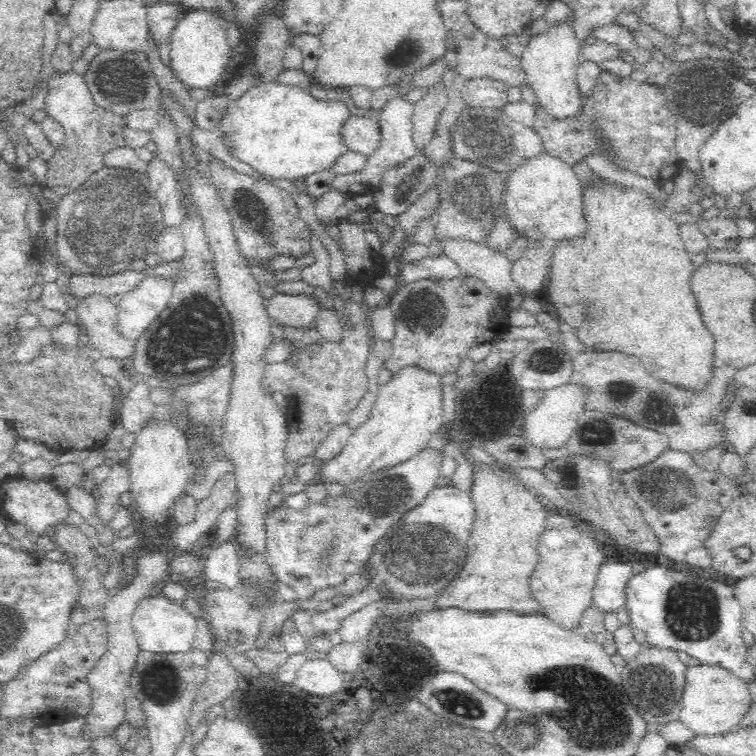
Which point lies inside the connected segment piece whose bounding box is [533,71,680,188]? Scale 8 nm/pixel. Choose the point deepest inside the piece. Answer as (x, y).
(625, 120)

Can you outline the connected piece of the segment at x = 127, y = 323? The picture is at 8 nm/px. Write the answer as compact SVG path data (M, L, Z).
M148 276L134 290L121 294L117 329L124 338L136 340L150 322L166 308L172 294L172 280L164 276Z

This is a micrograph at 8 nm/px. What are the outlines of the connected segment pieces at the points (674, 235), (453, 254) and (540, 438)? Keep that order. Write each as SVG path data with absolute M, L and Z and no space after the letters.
M608 188L608 190L586 190L584 194L584 216L588 222L588 234L582 240L562 240L557 242L553 251L551 262L551 271L549 272L548 289L545 290L544 297L555 306L553 315L560 320L561 324L569 329L578 337L580 343L588 346L586 349L594 351L622 352L634 356L648 372L652 372L652 378L662 380L666 384L672 384L680 390L692 392L692 394L701 394L706 390L706 386L712 380L712 368L714 368L714 338L710 330L706 328L702 314L698 310L698 300L694 292L690 290L690 278L694 276L696 266L692 263L692 255L684 247L681 234L678 230L679 222L675 222L667 212L662 212L660 206L649 198L646 192L634 188Z
M436 237L438 248L462 274L480 279L496 292L508 293L509 298L519 292L511 277L513 262L506 255L490 249L480 241L466 238Z
M561 385L558 388L552 388L546 392L546 398L542 400L542 404L528 416L524 416L524 438L528 440L530 446L538 448L538 450L552 450L552 448L560 448L564 446L571 434L574 432L578 414L582 413L582 392L578 392L578 388L570 388L570 385Z

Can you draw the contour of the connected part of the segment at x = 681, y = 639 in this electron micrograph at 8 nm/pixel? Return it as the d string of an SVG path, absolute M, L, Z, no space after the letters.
M662 566L646 568L628 582L628 604L633 628L646 633L646 646L685 652L700 665L716 665L744 682L755 680L754 669L746 662L746 645L741 638L742 608L732 590L719 579L690 578Z

